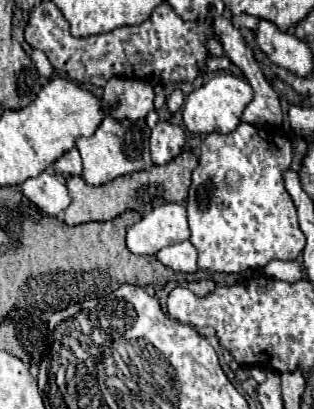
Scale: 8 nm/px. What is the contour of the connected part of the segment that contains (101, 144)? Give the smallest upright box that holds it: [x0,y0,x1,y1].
[77,117,153,185]

